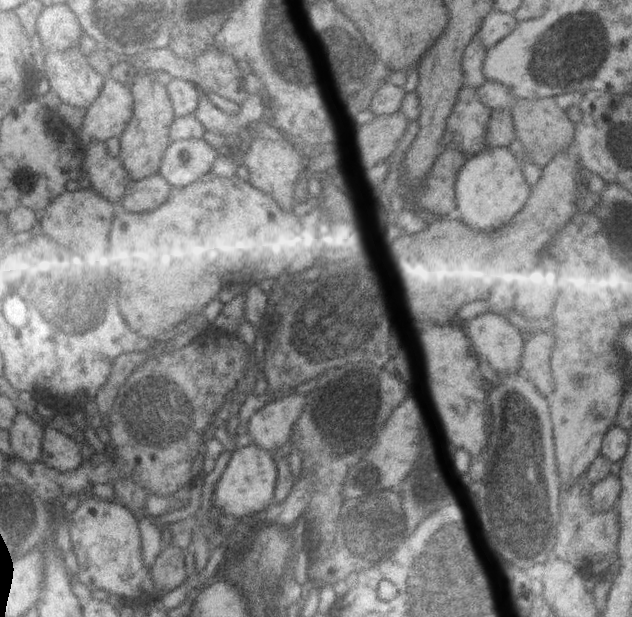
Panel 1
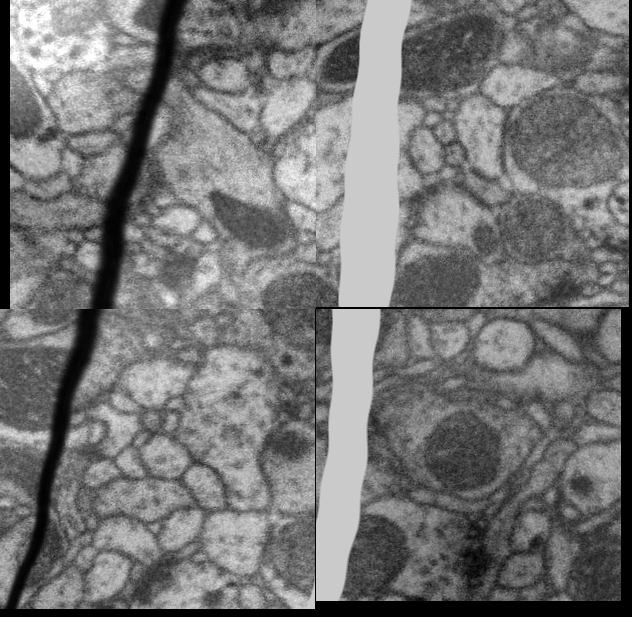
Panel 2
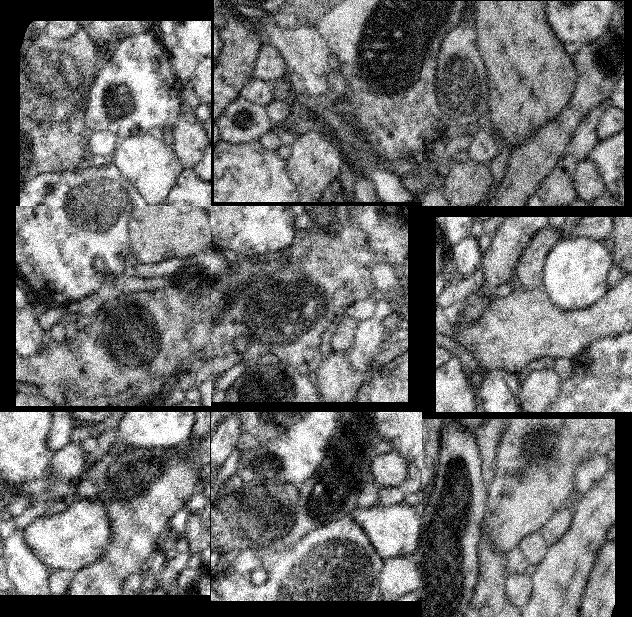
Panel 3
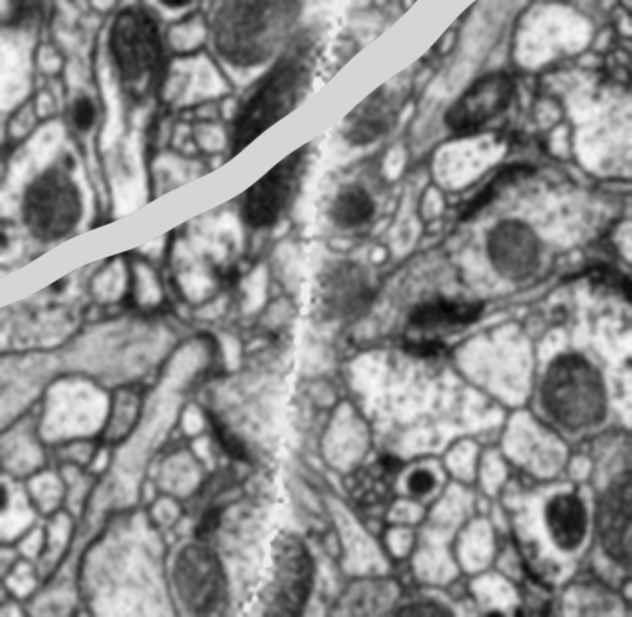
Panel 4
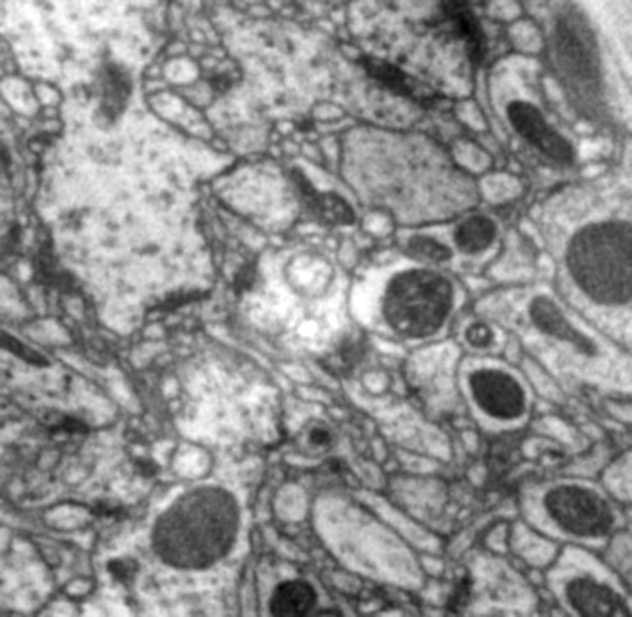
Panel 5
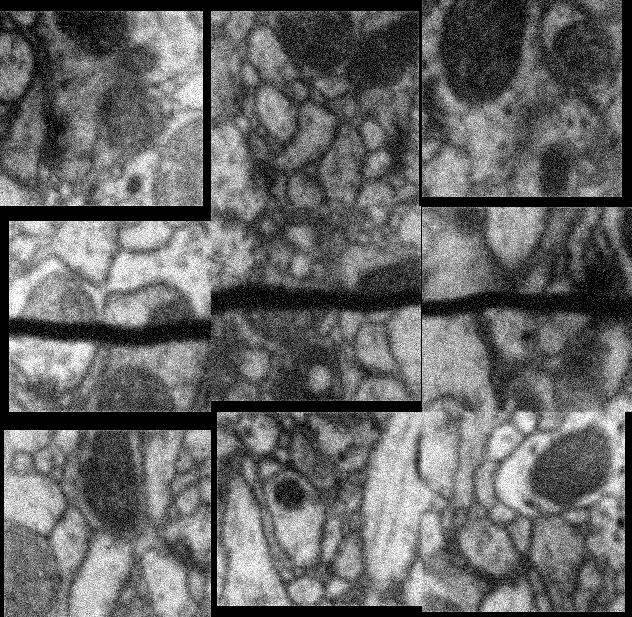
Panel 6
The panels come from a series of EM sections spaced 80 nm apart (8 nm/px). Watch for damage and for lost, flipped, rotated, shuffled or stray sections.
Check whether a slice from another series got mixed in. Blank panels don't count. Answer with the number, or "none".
5

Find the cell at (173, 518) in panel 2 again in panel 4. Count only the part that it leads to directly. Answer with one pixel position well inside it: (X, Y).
(493, 467)

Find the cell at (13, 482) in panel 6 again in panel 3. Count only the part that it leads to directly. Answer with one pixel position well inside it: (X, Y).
(395, 532)

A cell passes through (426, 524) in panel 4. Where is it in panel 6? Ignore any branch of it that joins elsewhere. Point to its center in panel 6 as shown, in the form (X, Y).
(341, 171)

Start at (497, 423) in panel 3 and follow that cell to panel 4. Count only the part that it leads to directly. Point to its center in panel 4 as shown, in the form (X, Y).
(74, 24)

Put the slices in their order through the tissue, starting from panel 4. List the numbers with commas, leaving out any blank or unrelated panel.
4, 3, 1, 2, 6

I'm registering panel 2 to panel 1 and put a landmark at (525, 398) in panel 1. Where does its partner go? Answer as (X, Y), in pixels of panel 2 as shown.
(316, 69)

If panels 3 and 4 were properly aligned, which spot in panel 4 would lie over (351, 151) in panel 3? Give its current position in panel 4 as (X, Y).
(311, 466)

